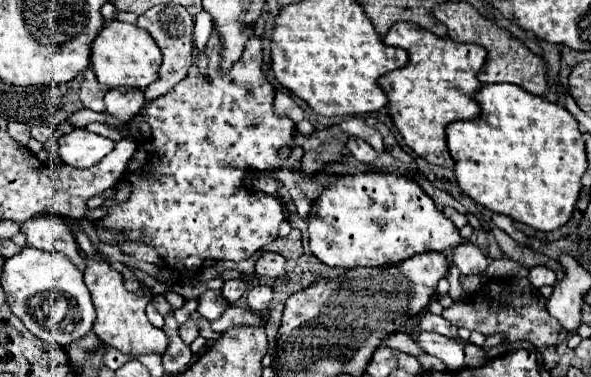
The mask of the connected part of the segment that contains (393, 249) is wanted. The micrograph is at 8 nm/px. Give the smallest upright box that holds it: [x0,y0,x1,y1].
[307,170,467,268]

